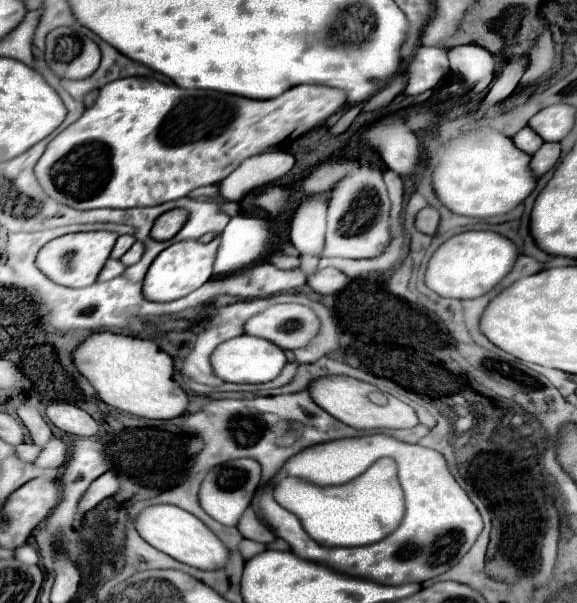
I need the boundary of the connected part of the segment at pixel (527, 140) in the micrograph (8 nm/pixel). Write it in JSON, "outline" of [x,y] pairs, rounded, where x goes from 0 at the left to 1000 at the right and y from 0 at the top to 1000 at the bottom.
{"outline":[[[908,211],[905,217],[898,217],[894,224],[891,224],[891,240],[901,247],[901,250],[908,250],[908,254],[915,254],[915,257],[925,257],[936,244],[939,244],[939,231],[936,231],[936,224],[929,224],[929,217],[922,217],[919,211]]]}

